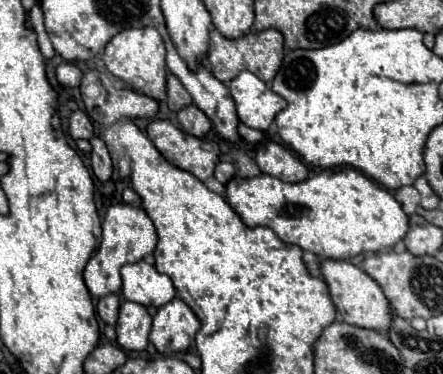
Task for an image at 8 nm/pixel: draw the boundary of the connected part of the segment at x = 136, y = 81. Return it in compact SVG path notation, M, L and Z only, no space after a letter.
M130 28L116 34L104 48L106 68L120 80L124 80L132 90L146 94L158 102L166 100L166 48L162 36L156 28Z

